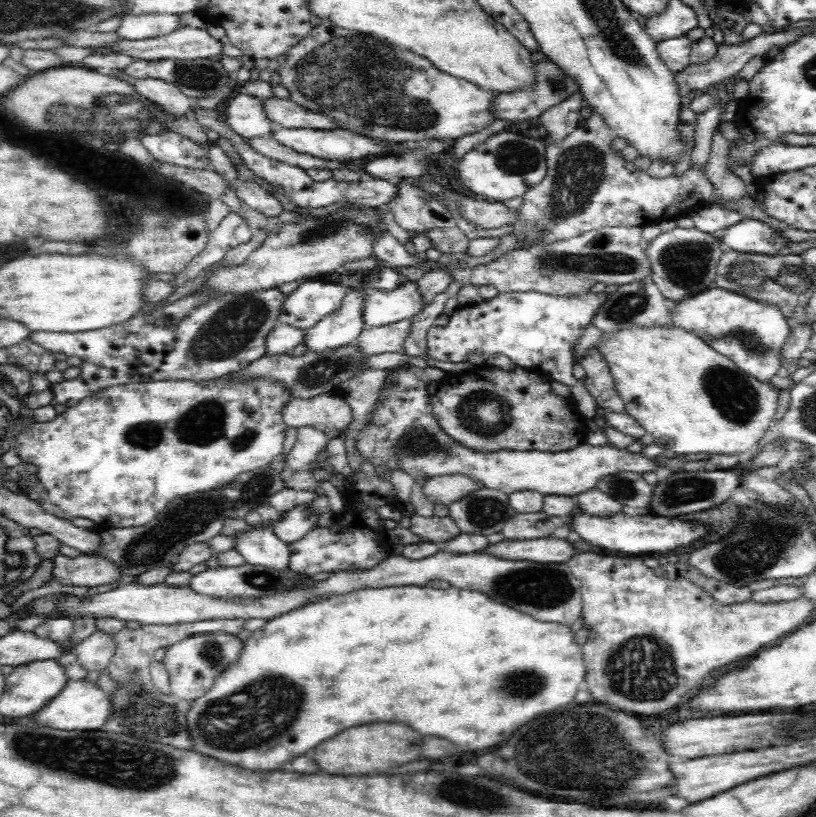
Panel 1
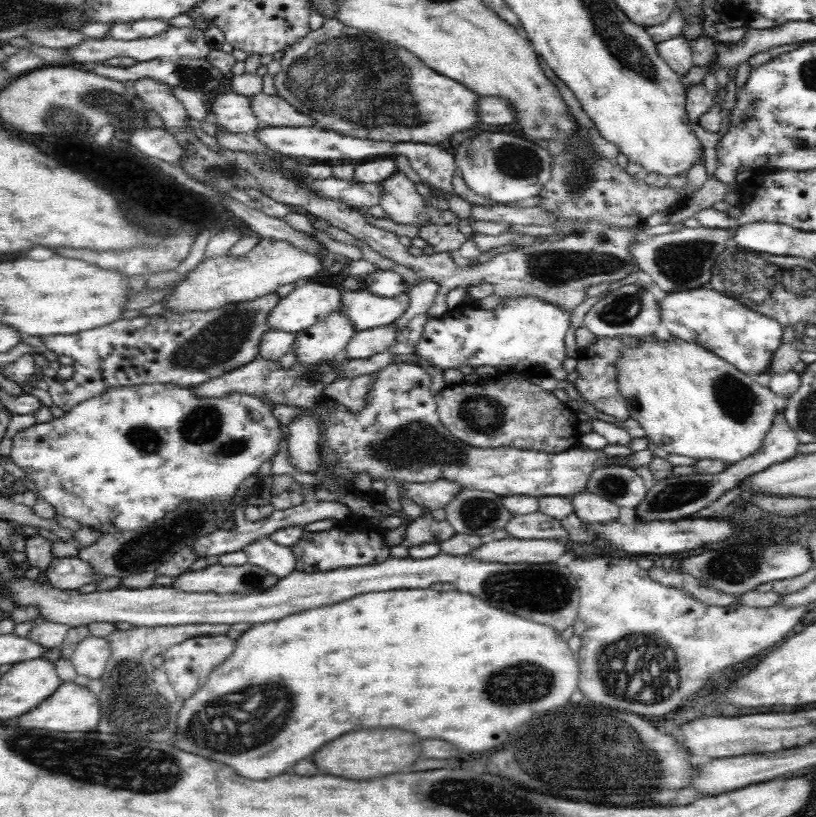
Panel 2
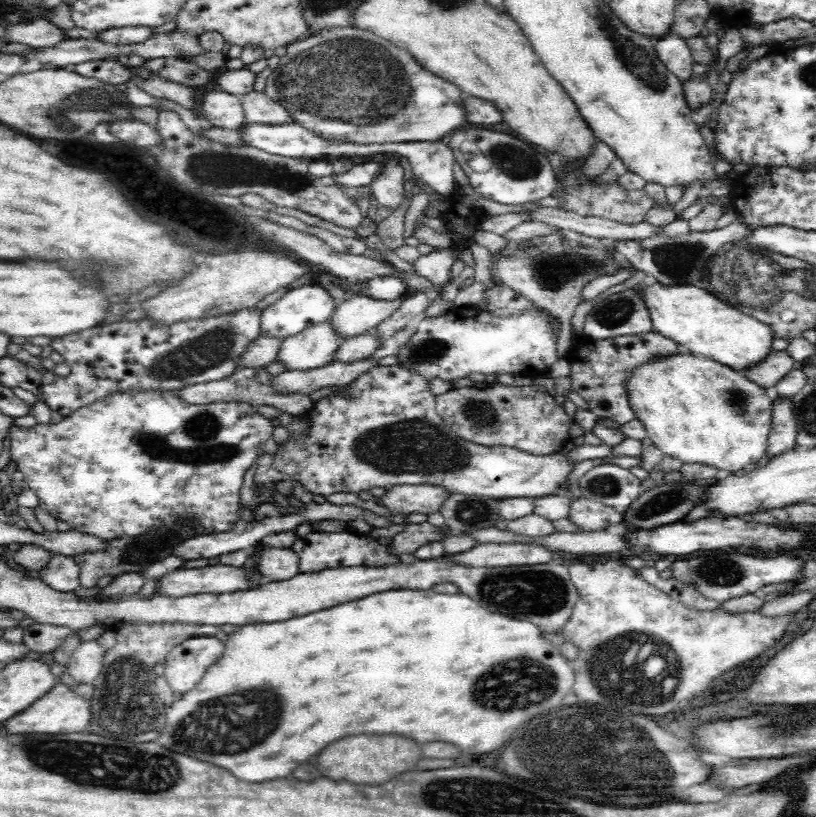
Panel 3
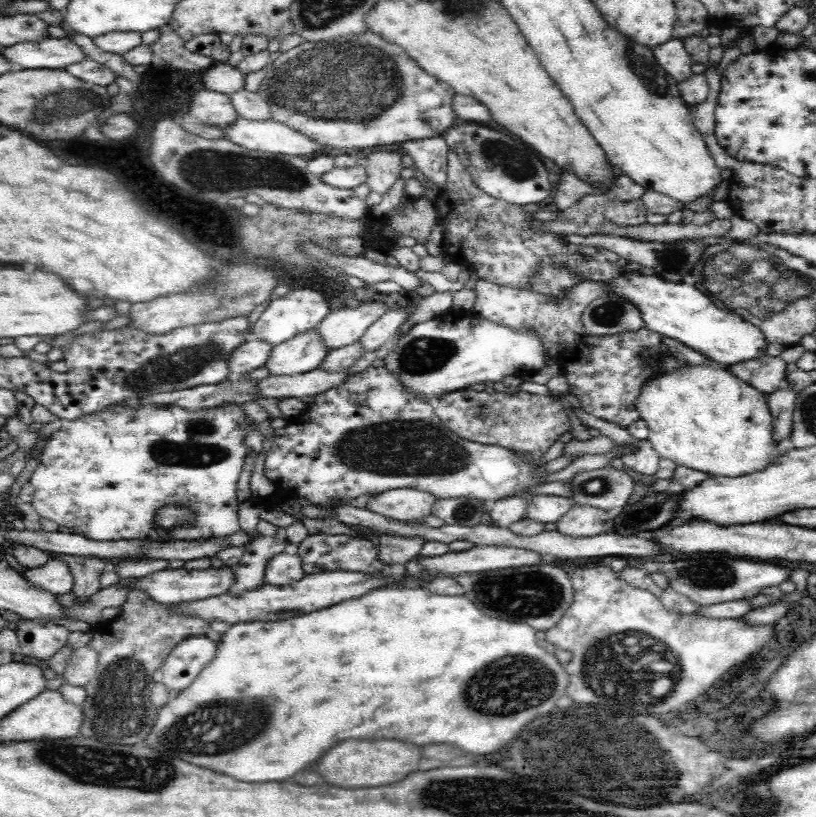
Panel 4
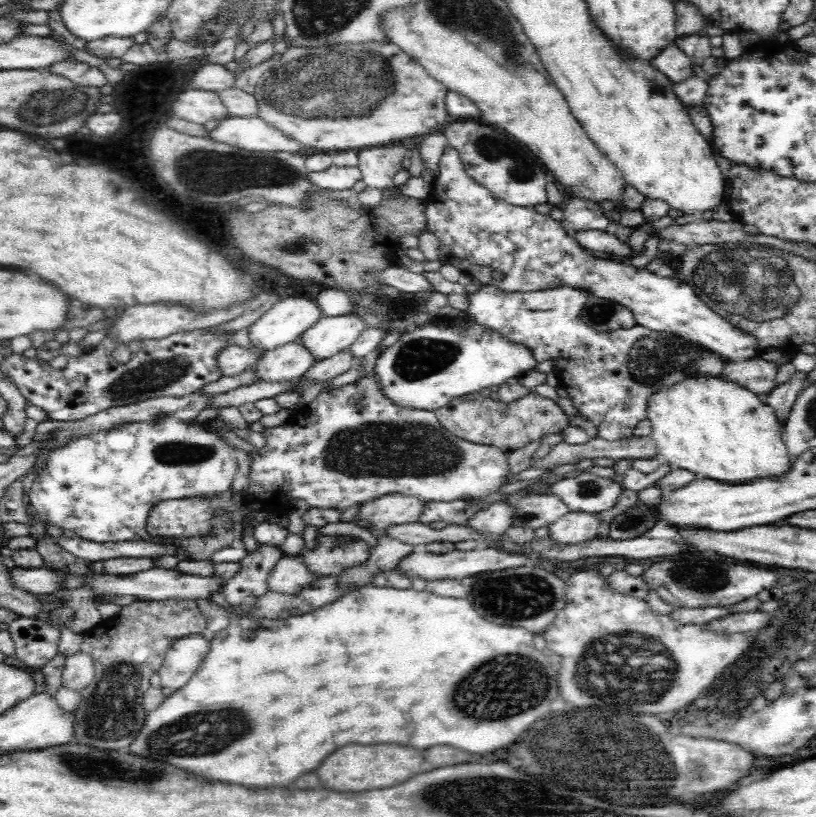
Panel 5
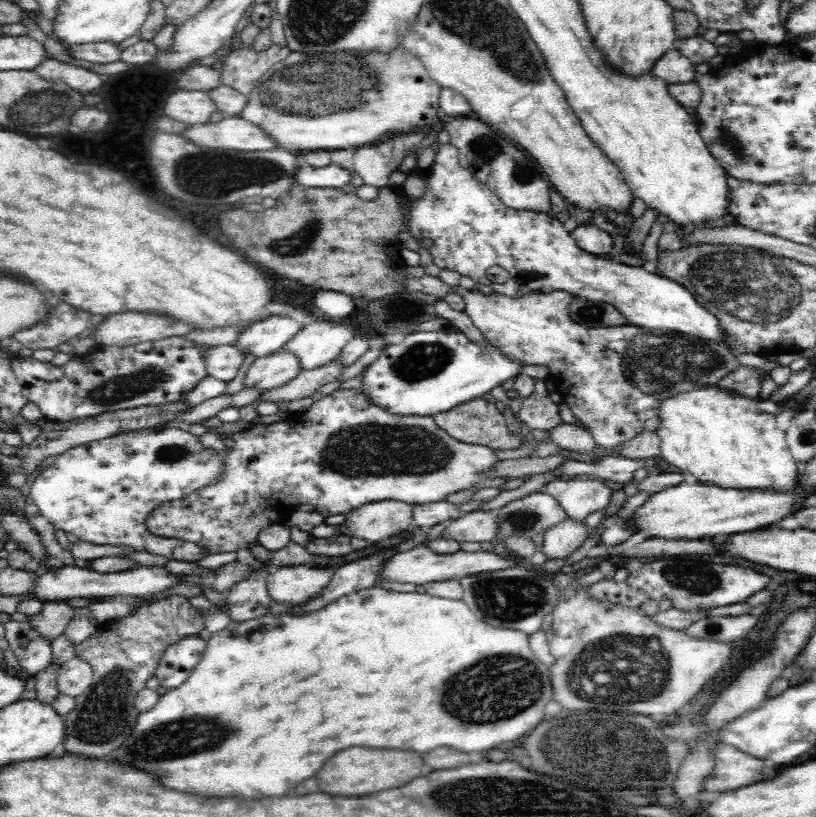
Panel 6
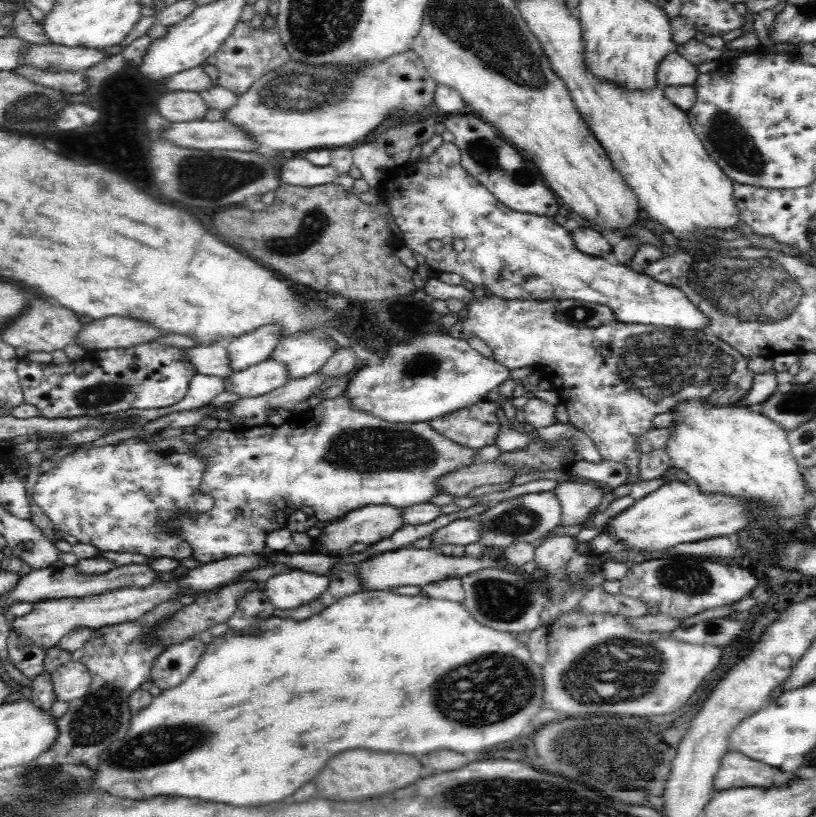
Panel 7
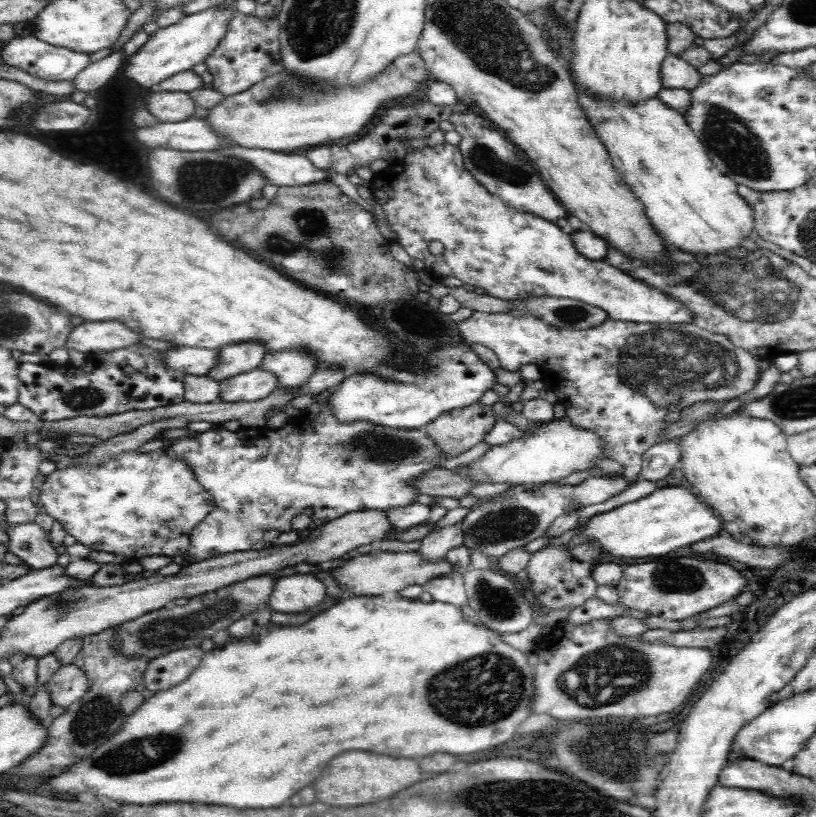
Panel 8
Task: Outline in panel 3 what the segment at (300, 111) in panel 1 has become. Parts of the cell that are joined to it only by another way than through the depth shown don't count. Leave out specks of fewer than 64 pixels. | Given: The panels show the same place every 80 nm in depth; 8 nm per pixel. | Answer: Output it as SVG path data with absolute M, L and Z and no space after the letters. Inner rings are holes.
M250 91L238 96L246 123L284 124L290 123L290 115L278 103L270 100L264 91Z

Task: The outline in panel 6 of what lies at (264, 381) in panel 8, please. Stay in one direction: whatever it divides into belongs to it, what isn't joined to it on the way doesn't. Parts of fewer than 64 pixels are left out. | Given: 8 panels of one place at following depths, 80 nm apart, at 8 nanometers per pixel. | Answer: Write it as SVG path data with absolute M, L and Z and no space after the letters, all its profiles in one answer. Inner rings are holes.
M278 350L270 356L255 358L244 376L243 388L264 392L290 382L300 372L296 355Z

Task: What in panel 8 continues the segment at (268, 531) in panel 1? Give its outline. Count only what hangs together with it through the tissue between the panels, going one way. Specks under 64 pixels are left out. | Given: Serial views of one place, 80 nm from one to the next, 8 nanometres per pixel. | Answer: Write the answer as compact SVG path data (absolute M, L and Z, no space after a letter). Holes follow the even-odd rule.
M297 574L280 578L274 584L268 605L284 614L305 613L320 607L326 597L318 576Z

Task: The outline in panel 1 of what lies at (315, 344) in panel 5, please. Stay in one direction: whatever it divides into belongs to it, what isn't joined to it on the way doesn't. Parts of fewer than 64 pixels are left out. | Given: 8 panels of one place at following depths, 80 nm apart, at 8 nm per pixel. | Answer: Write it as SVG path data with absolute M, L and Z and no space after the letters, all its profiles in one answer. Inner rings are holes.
M412 281L394 292L379 292L366 288L363 295L362 325L364 328L386 326L399 320L411 319L423 310L423 301Z

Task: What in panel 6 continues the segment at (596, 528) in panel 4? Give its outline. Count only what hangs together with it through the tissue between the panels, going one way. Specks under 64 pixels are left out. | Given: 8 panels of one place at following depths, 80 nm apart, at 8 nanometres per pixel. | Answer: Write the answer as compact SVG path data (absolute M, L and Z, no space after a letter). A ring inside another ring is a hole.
M565 519L552 528L547 528L543 532L542 552L546 560L563 559L574 550L582 546L586 540L589 529L582 525L582 521Z

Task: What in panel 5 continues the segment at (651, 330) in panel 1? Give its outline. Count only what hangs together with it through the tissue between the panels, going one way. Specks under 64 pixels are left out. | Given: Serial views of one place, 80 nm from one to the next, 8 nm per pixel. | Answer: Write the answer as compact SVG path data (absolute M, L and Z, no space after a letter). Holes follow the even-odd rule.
M688 376L682 382L652 392L647 402L647 419L652 423L650 436L670 470L682 468L693 472L697 478L722 483L747 483L764 476L780 479L791 468L792 458L782 441L781 423L774 409L750 389L742 389L721 376Z

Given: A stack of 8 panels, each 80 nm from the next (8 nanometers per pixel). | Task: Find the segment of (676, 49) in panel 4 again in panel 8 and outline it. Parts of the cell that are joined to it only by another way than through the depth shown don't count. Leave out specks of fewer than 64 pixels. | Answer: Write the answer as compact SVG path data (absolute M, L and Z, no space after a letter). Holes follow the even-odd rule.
M668 53L661 64L663 88L681 88L691 91L700 84L702 75L678 55Z

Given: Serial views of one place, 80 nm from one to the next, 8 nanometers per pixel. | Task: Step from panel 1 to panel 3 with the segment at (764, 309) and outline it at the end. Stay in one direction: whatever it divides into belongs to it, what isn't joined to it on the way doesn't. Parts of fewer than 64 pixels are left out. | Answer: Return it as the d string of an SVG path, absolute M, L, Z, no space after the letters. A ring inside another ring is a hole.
M655 279L645 280L632 290L643 299L652 321L652 330L675 340L690 353L718 361L736 371L759 364L772 352L772 328L729 305L702 288L690 284L664 286Z

